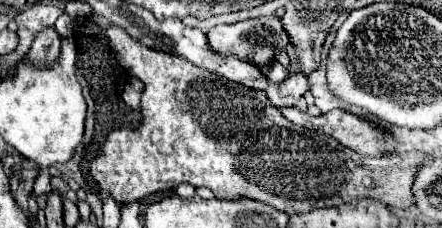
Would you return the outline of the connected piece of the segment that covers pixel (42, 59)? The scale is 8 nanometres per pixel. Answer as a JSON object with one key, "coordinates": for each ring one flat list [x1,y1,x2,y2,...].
{"coordinates":[[44,28,32,42,32,48,24,54,24,58,36,68,50,68,60,58,60,36,56,36,54,28]]}

